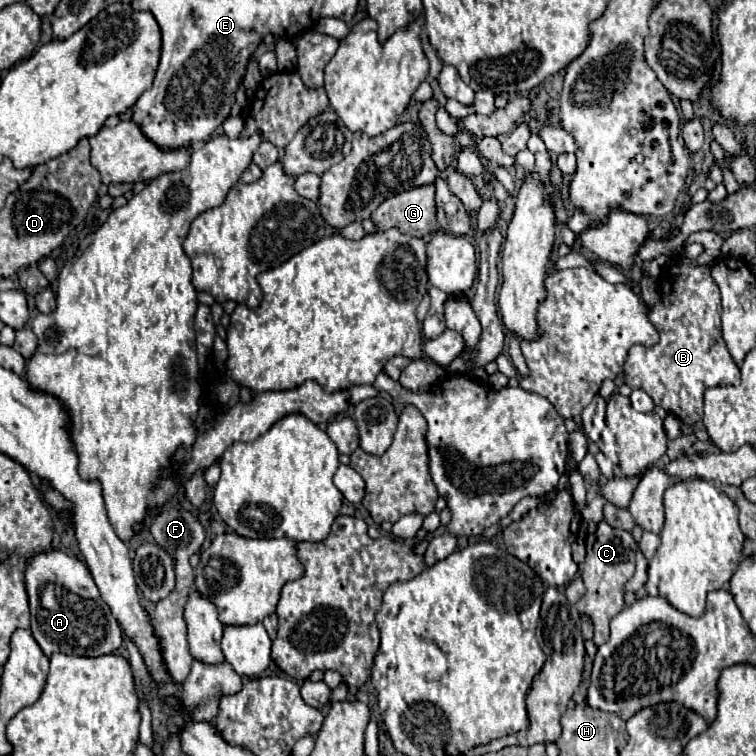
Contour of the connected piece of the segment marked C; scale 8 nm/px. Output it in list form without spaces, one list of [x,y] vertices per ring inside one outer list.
[[[600,522],[596,532],[586,540],[586,560],[582,564],[582,580],[586,586],[584,596],[574,604],[578,612],[590,616],[594,624],[594,644],[602,646],[608,636],[610,620],[624,608],[624,582],[634,576],[636,562],[636,542],[630,532],[622,528],[612,528],[608,522]]]

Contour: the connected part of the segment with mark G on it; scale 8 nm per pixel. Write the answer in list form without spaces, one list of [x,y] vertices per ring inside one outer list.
[[[434,186],[412,188],[408,192],[396,194],[384,200],[370,216],[378,232],[388,228],[398,228],[402,234],[414,238],[426,238],[438,232]]]

